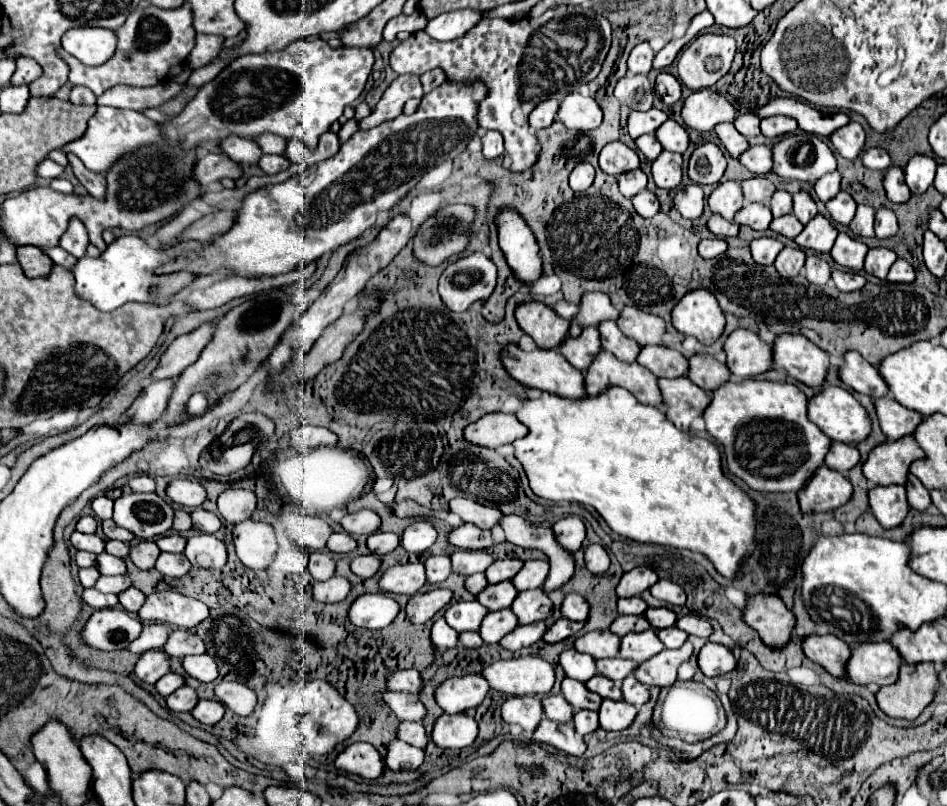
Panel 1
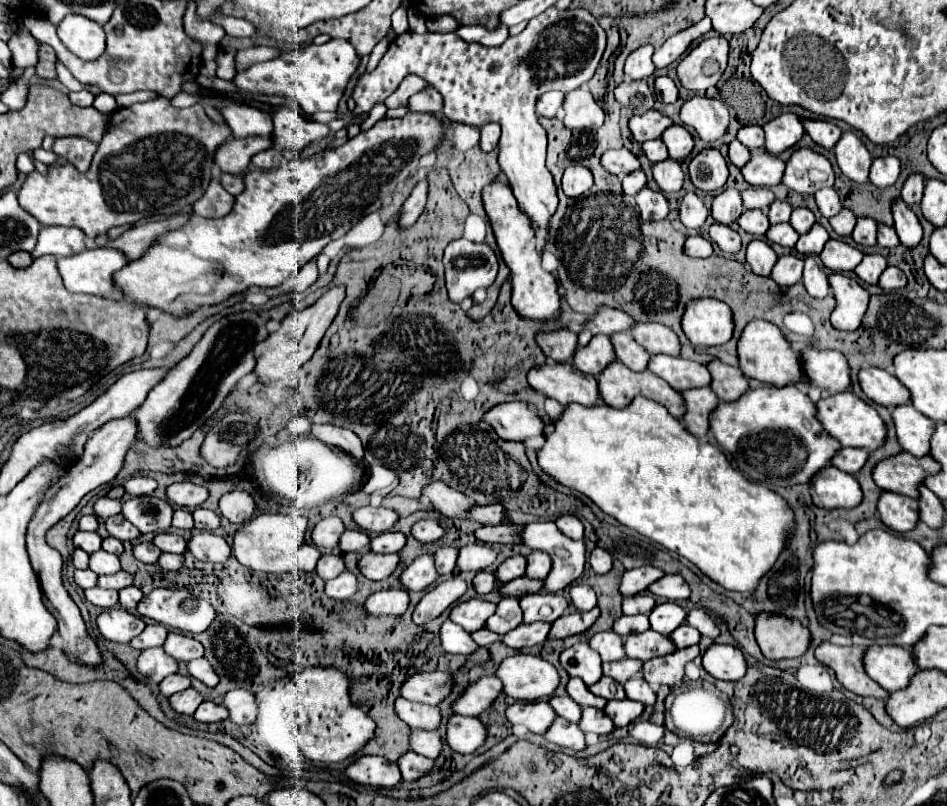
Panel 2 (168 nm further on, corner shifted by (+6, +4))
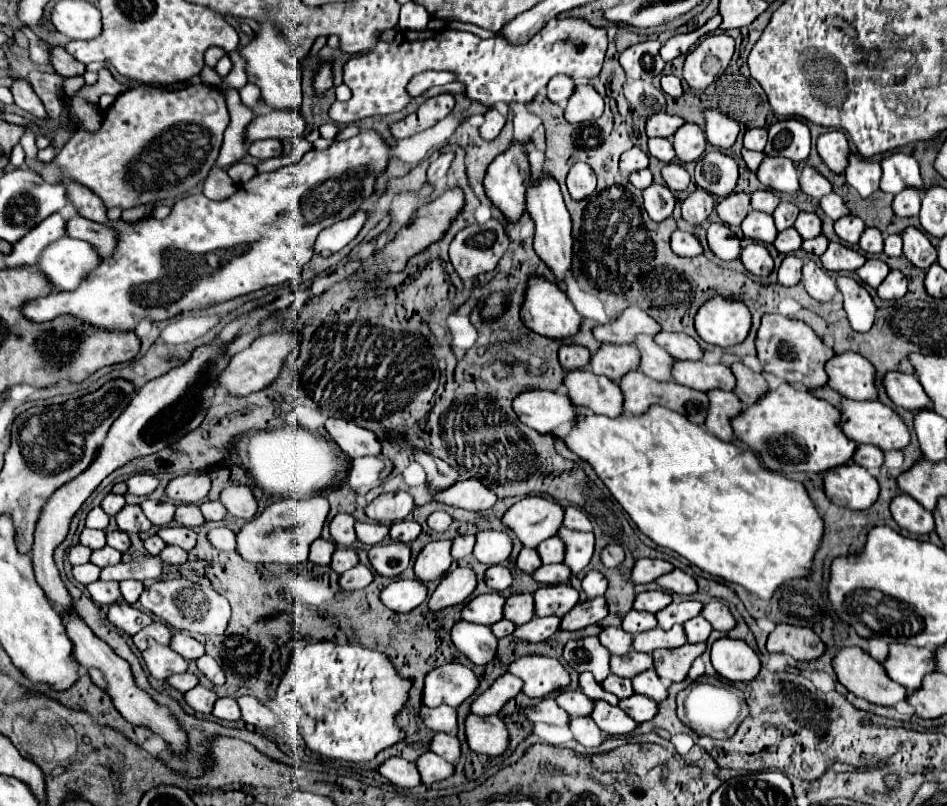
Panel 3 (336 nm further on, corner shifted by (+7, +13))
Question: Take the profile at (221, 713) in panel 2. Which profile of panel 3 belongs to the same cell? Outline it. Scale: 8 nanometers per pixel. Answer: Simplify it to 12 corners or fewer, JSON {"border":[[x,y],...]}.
{"border":[[220,697],[212,715],[226,721],[242,717],[236,699]]}

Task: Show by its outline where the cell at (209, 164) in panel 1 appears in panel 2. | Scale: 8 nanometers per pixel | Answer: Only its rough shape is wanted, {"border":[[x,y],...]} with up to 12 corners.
{"border":[[231,138],[215,152],[221,172],[243,174],[267,138]]}

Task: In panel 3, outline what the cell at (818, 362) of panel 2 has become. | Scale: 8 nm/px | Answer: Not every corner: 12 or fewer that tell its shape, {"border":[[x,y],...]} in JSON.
{"border":[[858,353],[826,363],[828,387],[852,401],[876,401],[876,367]]}

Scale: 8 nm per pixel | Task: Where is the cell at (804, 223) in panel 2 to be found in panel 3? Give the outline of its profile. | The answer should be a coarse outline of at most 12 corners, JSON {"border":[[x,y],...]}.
{"border":[[800,213],[794,229],[802,239],[820,235],[822,223],[816,213]]}

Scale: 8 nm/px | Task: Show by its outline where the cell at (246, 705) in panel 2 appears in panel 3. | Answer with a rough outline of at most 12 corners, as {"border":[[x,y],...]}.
{"border":[[254,697],[238,699],[242,719],[258,729],[278,725],[274,713]]}

